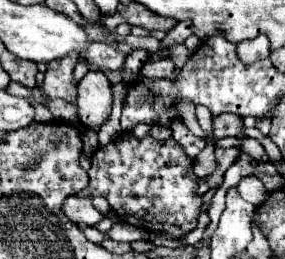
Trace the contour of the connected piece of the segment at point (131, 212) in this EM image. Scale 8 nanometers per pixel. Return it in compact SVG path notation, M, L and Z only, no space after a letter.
M125 133L93 153L89 185L79 195L101 195L125 223L181 239L197 227L201 201L195 197L195 189L197 175L193 173L193 161L175 139L159 143L151 135L135 139L131 133Z

